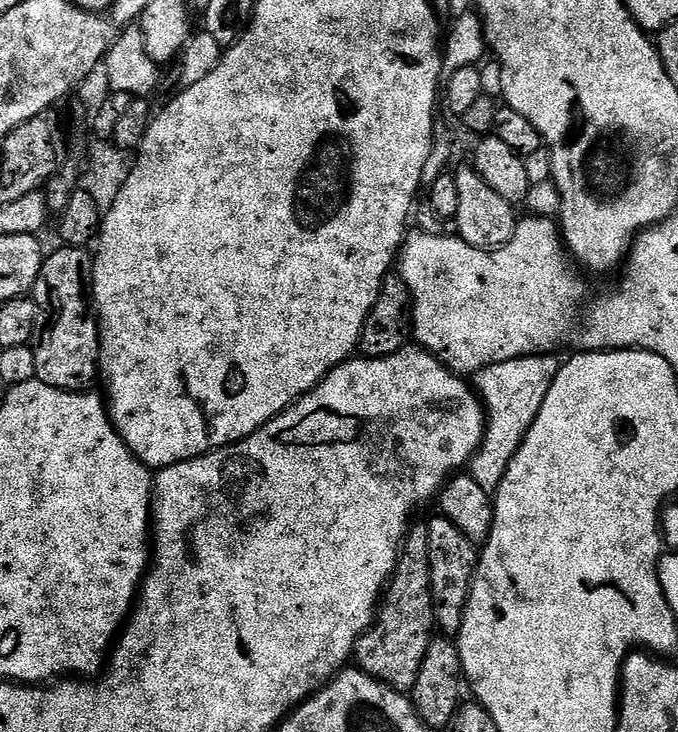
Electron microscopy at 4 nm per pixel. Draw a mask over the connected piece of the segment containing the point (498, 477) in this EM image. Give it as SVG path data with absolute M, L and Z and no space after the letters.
M556 354L546 356L523 356L510 362L498 362L498 366L486 366L475 373L474 387L484 401L490 419L486 424L486 435L480 451L470 461L470 474L482 490L495 494L504 478L512 459L522 446L528 431L538 418L546 394L558 374L561 357Z

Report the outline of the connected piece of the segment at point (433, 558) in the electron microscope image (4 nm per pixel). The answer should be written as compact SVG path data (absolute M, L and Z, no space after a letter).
M439 514L433 516L433 520L427 521L428 557L432 567L432 601L439 627L448 631L445 633L452 634L459 629L464 607L468 605L468 593L472 587L472 577L478 563L478 546L474 542L470 542L470 538L466 538L466 534L462 534L462 530L458 530L458 526L454 526L454 522L450 522L450 518Z

